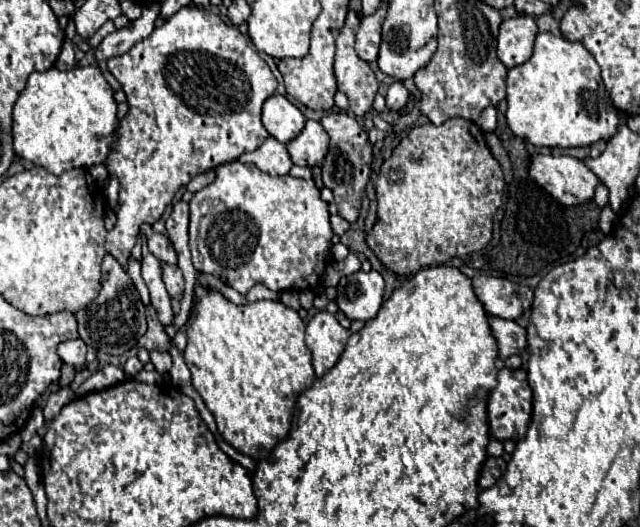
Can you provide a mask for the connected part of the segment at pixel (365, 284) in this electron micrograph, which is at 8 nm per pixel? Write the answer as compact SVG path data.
M357 271L339 281L335 303L351 321L353 319L369 321L373 319L373 315L377 315L383 303L383 291L385 281L381 273Z

